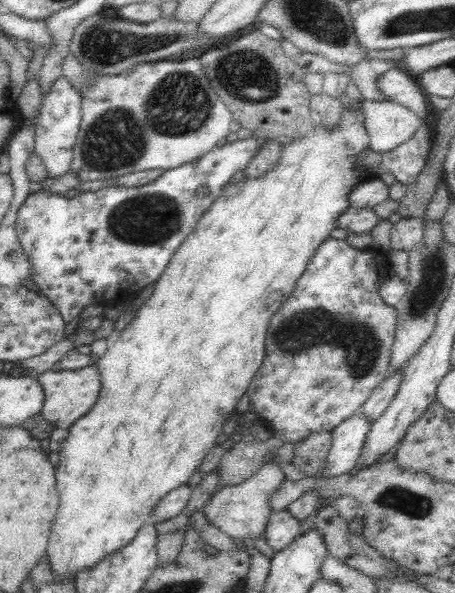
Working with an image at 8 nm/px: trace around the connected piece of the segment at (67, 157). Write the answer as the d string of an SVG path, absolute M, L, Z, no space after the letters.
M61 76L51 87L49 95L42 99L39 117L35 119L35 147L34 152L42 159L46 169L46 177L53 179L64 173L71 172L73 161L73 147L77 141L81 125L81 95Z

